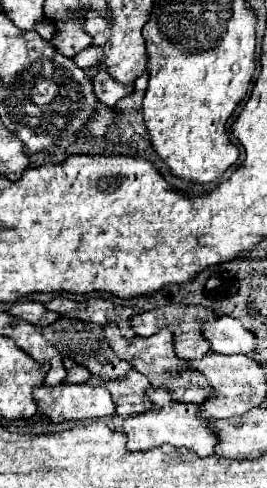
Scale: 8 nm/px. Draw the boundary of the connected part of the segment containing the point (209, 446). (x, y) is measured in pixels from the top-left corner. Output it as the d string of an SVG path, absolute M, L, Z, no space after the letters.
M150 387L148 397L154 403L154 407L146 413L128 417L124 421L124 433L128 435L128 449L130 451L148 451L158 445L168 443L174 447L186 447L200 457L214 455L216 433L210 429L208 419L204 419L204 415L200 415L200 405L172 401L170 393L160 387Z

